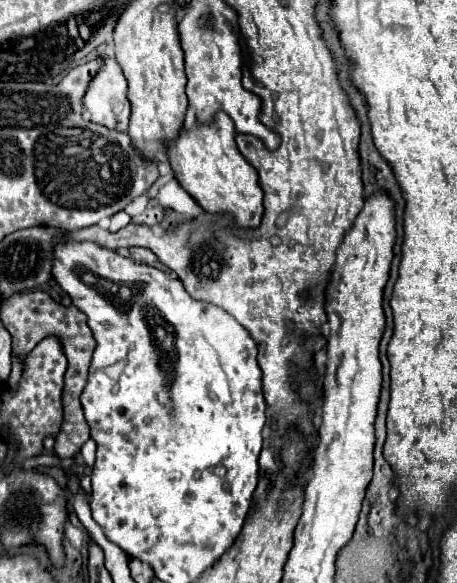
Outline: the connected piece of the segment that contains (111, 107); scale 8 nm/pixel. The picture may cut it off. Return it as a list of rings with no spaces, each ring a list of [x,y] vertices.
[[[105,58],[105,66],[91,80],[83,104],[91,122],[117,132],[127,132],[131,114],[127,100],[127,80],[115,58]]]

